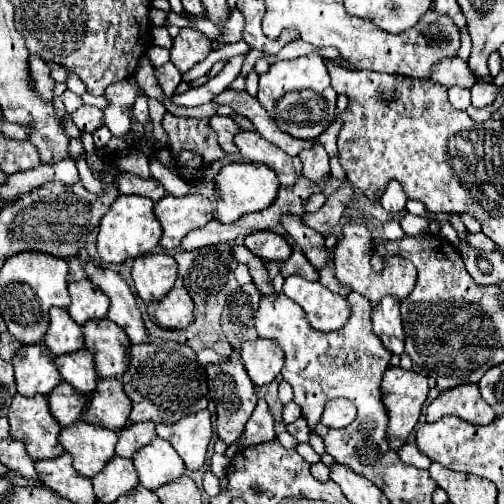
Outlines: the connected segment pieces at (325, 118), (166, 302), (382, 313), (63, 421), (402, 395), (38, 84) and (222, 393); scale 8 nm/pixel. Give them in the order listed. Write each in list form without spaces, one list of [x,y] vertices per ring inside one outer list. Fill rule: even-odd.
[[[317,52],[299,56],[295,60],[279,60],[269,72],[259,76],[257,100],[273,116],[275,124],[293,138],[315,140],[335,120],[337,92],[331,88],[331,80],[323,58]]]
[[[175,286],[163,300],[151,302],[147,312],[163,328],[187,328],[193,322],[193,300],[183,286]]]
[[[385,296],[373,310],[373,332],[381,338],[383,346],[393,354],[403,354],[405,334],[399,316],[399,302],[393,296]]]
[[[63,382],[49,394],[47,400],[49,400],[49,406],[51,406],[57,422],[61,426],[71,426],[81,418],[87,396],[77,392],[71,384]]]
[[[387,368],[387,372],[383,374],[383,382],[381,382],[381,392],[383,392],[383,402],[385,402],[385,408],[389,412],[389,428],[387,428],[387,440],[389,440],[389,446],[393,450],[399,450],[411,430],[415,428],[415,424],[419,422],[419,416],[421,416],[421,408],[423,408],[423,402],[427,400],[427,392],[429,392],[429,386],[427,386],[427,378],[423,374],[417,374],[413,370],[403,370],[403,368]]]
[[[31,54],[29,56],[29,72],[31,72],[31,82],[33,82],[33,92],[39,92],[41,98],[51,100],[53,88],[55,88],[55,80],[51,78],[51,64],[41,60],[39,56]]]
[[[223,362],[217,366],[207,366],[207,380],[209,380],[209,394],[213,396],[213,402],[217,406],[217,434],[225,444],[235,444],[255,410],[257,404],[255,384],[249,380],[243,364],[239,362]]]

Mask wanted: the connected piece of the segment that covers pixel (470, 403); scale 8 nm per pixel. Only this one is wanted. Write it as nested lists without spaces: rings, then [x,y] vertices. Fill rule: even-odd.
[[[463,384],[441,392],[427,408],[427,422],[437,422],[443,416],[457,416],[469,424],[487,426],[495,420],[493,408],[481,398],[477,384]]]

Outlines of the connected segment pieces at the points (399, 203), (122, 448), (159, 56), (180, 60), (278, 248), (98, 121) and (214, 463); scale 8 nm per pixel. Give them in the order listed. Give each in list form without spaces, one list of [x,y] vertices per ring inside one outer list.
[[[391,180],[381,196],[381,206],[391,214],[399,214],[401,210],[405,210],[405,202],[407,202],[407,196],[401,190],[401,184],[397,184],[397,180],[395,182]]]
[[[139,422],[139,424],[131,424],[129,428],[123,428],[119,432],[119,442],[115,452],[123,458],[131,458],[139,448],[147,446],[151,440],[157,438],[155,432],[155,424],[153,422]]]
[[[151,46],[147,50],[147,54],[149,54],[149,60],[155,68],[161,68],[165,62],[169,62],[169,50],[165,50],[161,46]]]
[[[181,28],[179,36],[173,40],[171,46],[171,62],[181,70],[187,72],[195,64],[207,58],[211,52],[211,40],[195,30],[195,28]]]
[[[255,232],[253,236],[245,238],[245,246],[259,256],[261,260],[275,260],[275,262],[283,262],[291,256],[291,246],[287,244],[287,240],[275,232]]]
[[[83,104],[79,110],[75,110],[75,112],[71,114],[71,120],[75,122],[75,126],[77,126],[79,130],[95,132],[97,128],[103,126],[103,110],[95,108],[95,106]]]
[[[213,454],[211,458],[211,472],[217,476],[217,478],[223,478],[225,476],[225,468],[229,466],[227,458],[221,456],[221,454]]]

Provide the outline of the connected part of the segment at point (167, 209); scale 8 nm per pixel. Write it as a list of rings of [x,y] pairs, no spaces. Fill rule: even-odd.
[[[169,194],[155,204],[155,218],[163,226],[159,246],[163,250],[173,250],[189,230],[201,228],[213,218],[213,204],[201,194],[187,194],[181,198]]]

